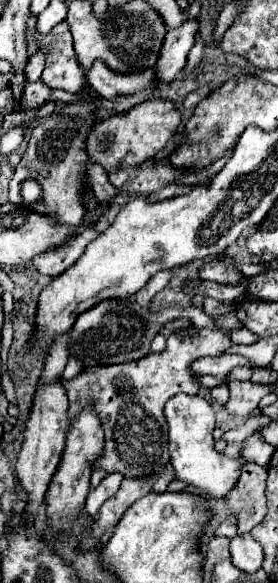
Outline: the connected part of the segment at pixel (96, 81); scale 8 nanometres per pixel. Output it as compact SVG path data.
M94 62L94 66L86 72L88 84L108 100L120 98L120 94L138 94L140 90L152 90L152 78L156 78L156 70L142 70L136 74L118 74L110 70L104 62Z

